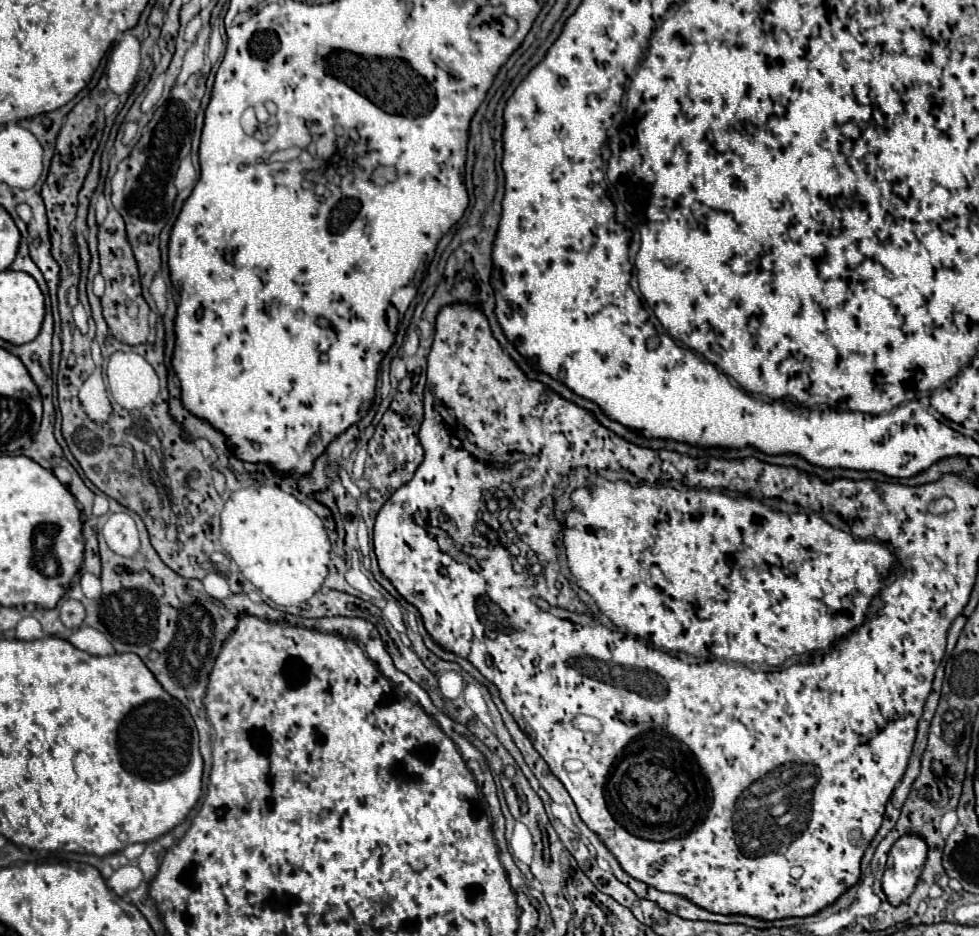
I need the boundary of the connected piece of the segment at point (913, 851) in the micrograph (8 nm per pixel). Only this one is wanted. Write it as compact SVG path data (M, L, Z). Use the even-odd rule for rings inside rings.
M915 832L901 836L891 852L883 872L883 892L891 904L901 904L913 892L927 860L927 842Z

